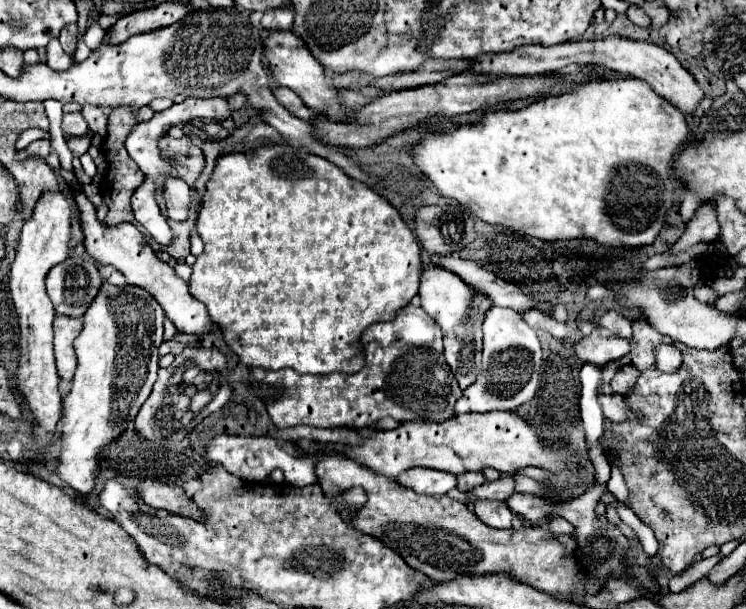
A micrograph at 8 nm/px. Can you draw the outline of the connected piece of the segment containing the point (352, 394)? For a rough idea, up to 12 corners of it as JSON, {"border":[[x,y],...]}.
{"border":[[437,322],[363,332],[357,374],[253,368],[277,428],[443,422],[463,392]]}

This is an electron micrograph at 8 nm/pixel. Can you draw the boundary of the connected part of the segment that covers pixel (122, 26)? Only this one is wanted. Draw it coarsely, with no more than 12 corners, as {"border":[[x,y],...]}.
{"border":[[183,2],[121,16],[105,44],[179,22]]}

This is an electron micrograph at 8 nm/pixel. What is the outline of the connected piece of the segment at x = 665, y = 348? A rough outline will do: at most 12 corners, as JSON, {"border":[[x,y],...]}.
{"border":[[661,344],[654,350],[660,371],[675,372],[682,364],[681,351]]}

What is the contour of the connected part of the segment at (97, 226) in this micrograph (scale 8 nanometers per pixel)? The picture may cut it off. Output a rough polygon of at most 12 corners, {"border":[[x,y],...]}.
{"border":[[73,180],[87,254],[145,288],[177,330],[211,320],[129,222],[107,226]]}

